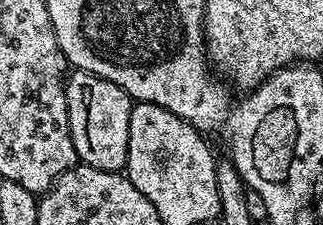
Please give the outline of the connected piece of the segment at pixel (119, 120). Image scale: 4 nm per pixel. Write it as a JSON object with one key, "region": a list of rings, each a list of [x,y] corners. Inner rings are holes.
{"region":[[[74,69],[66,79],[68,123],[72,131],[72,143],[83,165],[91,165],[100,171],[122,173],[128,159],[128,123],[134,110],[132,99],[116,83],[100,75]]]}

